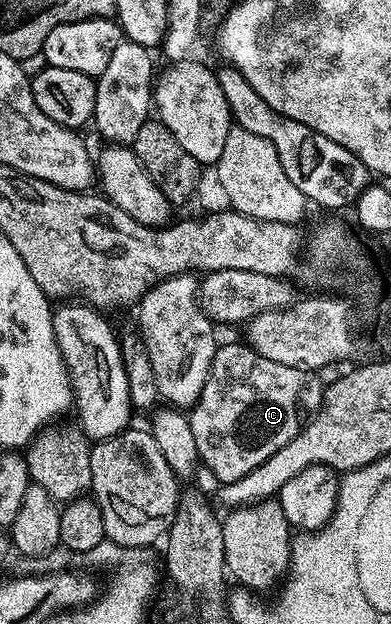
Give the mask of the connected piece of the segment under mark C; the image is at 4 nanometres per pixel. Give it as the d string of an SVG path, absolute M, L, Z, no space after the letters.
M249 344L226 345L215 348L212 367L200 397L189 410L192 435L196 438L196 447L201 464L214 472L218 483L235 481L248 471L260 467L280 447L284 447L292 438L302 432L304 426L322 407L324 381L317 372L308 369L288 367L251 349Z

